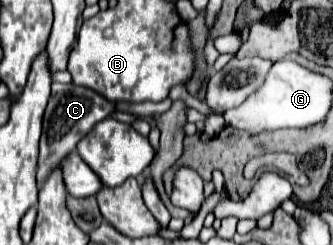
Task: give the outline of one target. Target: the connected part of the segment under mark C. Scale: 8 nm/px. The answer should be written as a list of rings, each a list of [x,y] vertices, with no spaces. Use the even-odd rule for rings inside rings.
[[[53,82],[53,92],[45,110],[43,118],[43,136],[41,136],[41,152],[39,152],[39,166],[37,166],[37,184],[41,186],[43,180],[51,174],[53,166],[69,152],[75,150],[77,140],[81,140],[93,124],[111,116],[113,104],[99,96],[89,88],[81,88],[75,84],[59,84]]]

